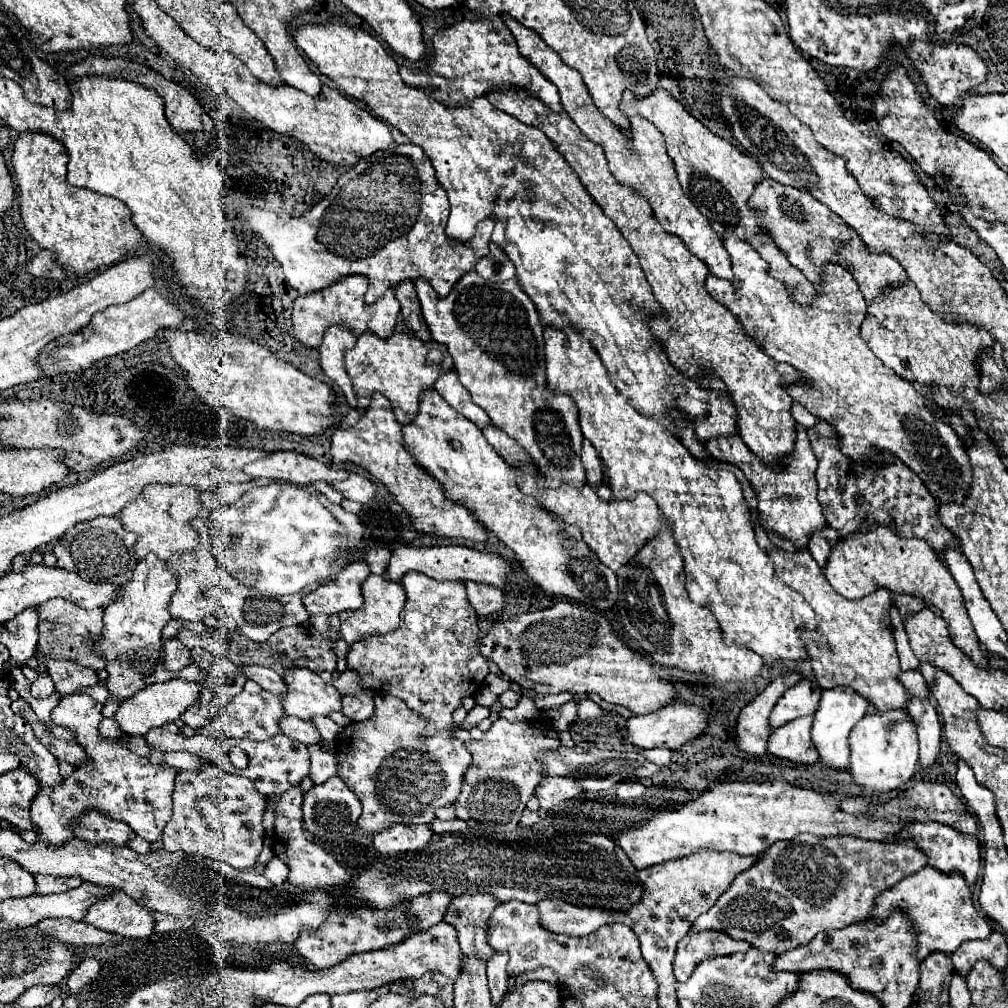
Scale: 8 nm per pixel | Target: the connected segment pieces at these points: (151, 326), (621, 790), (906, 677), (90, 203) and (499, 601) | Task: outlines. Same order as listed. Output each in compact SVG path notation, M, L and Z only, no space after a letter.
M149 288L141 296L137 296L135 300L131 300L127 304L111 306L105 312L97 314L87 328L83 328L75 334L63 336L59 340L53 340L41 352L39 362L45 370L45 376L55 376L59 372L85 370L101 358L115 356L115 354L121 354L121 352L127 352L127 350L135 348L137 344L153 338L163 328L179 328L183 318L185 318L185 314L179 310L177 304L167 300L159 290Z
M639 781L621 782L617 786L617 794L621 794L621 798L637 798L637 794L641 794L646 790L645 786Z
M910 670L901 672L899 679L908 694L919 698L928 697L929 687L919 671Z
M45 132L19 134L13 148L13 170L19 188L19 210L25 230L47 250L53 250L57 262L75 276L119 262L131 248L141 242L141 234L131 222L129 210L121 200L97 194L67 182L69 152L59 140Z
M467 582L467 598L479 616L489 616L505 608L505 594L499 588Z

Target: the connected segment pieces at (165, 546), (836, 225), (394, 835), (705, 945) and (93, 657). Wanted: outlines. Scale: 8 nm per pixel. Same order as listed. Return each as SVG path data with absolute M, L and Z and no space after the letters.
M149 484L141 494L127 504L119 512L119 520L123 526L139 536L135 544L135 556L143 558L145 554L153 552L161 560L169 560L171 554L177 552L189 552L199 544L197 532L189 524L199 512L201 512L201 490L193 490L191 486L181 484Z
M763 178L755 186L747 204L751 210L755 210L757 222L787 256L789 264L799 268L813 286L819 284L821 266L827 262L841 264L855 278L867 300L875 298L883 288L897 286L907 280L907 272L891 254L871 254L865 250L865 242L861 242L861 238L857 238L857 234L853 234L853 230L849 230L841 218L833 216L833 212L823 202L817 202L807 190Z
M393 824L387 830L373 836L373 846L381 854L397 854L397 852L415 852L421 850L433 836L431 826L405 826Z
M689 930L685 938L681 938L675 954L675 976L679 982L687 982L693 968L707 958L723 956L723 954L735 954L751 950L749 942L741 942L735 938L729 938L729 934L721 934L715 930Z
M57 598L41 604L39 608L39 648L53 658L77 660L83 666L93 670L105 668L105 658L97 650L97 640L103 634L103 608L85 610L75 602Z

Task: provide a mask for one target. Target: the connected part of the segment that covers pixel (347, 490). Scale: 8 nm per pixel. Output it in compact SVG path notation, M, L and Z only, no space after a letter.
M353 472L353 474L349 474L347 480L335 482L331 486L337 488L347 500L355 500L359 504L371 502L377 496L377 486L365 474L361 474L361 472Z

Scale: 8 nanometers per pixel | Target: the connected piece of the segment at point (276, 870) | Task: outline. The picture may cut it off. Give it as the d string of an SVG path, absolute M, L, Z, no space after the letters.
M273 856L271 862L263 870L263 876L267 880L273 880L275 884L285 884L287 876L289 876L289 866L285 866L285 862L281 862L281 858Z

